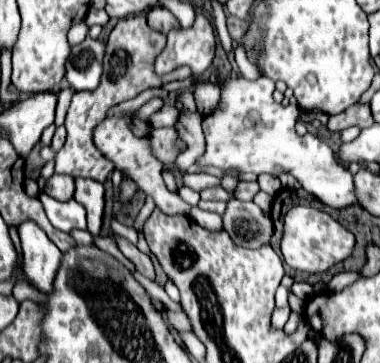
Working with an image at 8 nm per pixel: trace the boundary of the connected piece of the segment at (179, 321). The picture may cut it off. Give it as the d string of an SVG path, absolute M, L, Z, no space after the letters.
M168 311L168 321L180 329L180 331L190 331L192 333L192 323L188 321L186 313L176 313L176 311Z

